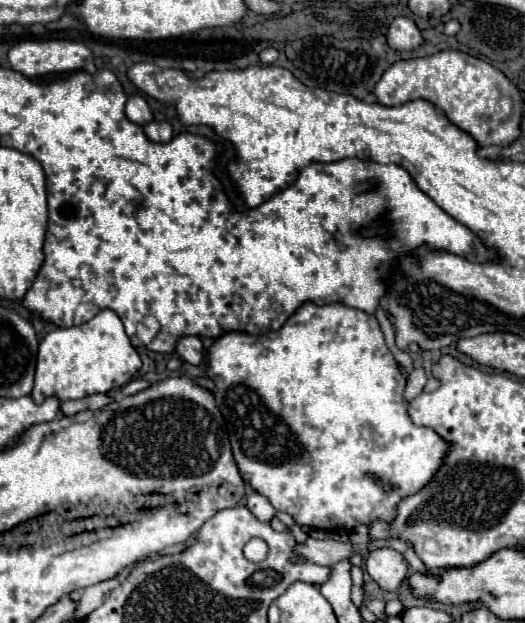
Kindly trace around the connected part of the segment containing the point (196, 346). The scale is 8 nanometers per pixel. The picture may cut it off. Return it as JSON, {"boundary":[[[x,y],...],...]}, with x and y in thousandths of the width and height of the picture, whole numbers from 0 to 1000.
{"boundary":[[[343,539],[339,552],[335,552],[335,565],[343,568],[347,578],[354,578],[362,584],[381,584],[389,575],[389,559],[385,559],[385,549],[377,546],[377,539]]]}

